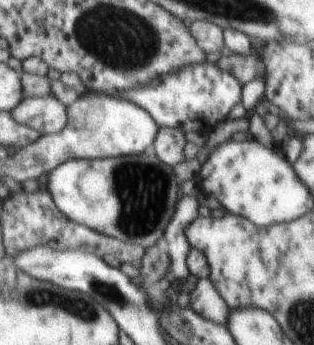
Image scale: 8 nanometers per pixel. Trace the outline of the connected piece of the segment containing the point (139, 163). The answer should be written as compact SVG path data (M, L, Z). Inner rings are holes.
M153 149L138 156L72 159L52 170L47 178L45 190L70 220L145 249L165 236L181 198L180 178Z

